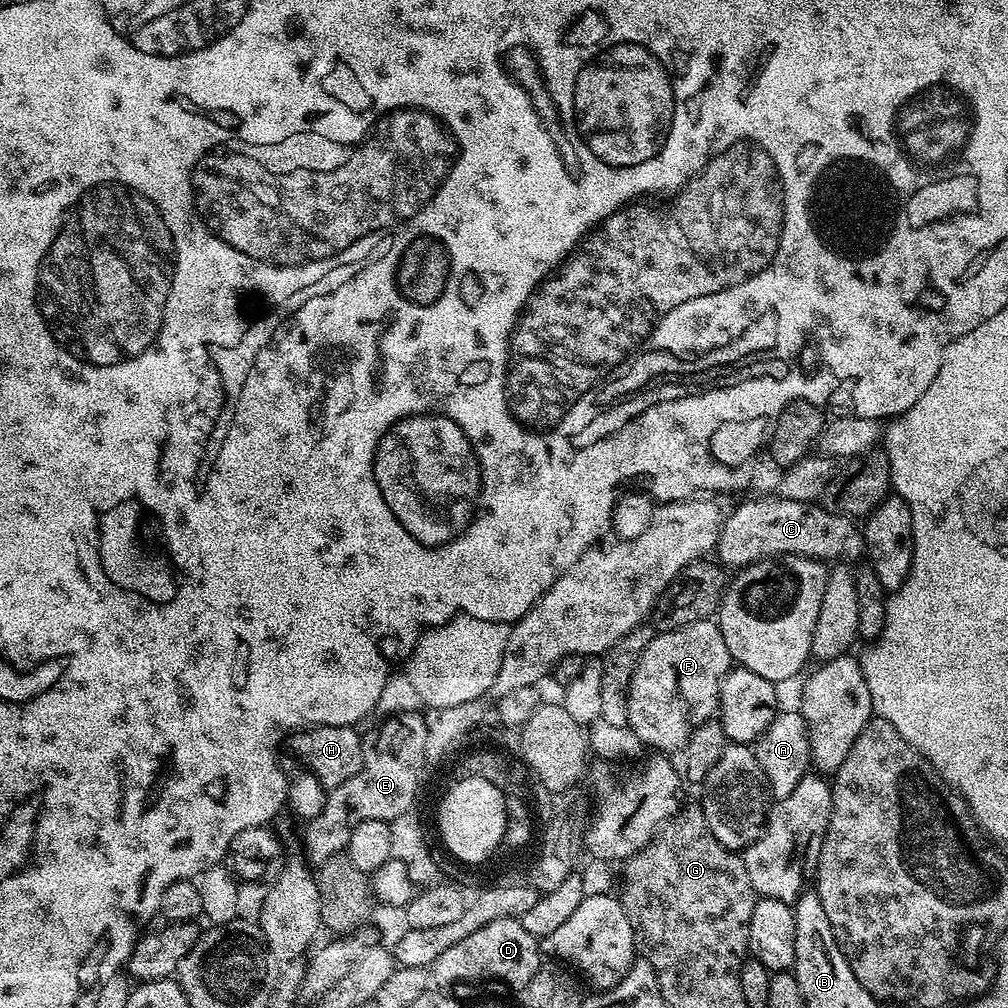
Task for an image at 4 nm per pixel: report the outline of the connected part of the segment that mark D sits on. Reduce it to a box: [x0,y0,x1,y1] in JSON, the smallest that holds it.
[430,918,542,990]

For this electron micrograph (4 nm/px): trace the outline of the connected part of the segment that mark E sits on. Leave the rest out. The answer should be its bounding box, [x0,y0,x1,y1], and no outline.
[303,711,428,866]

